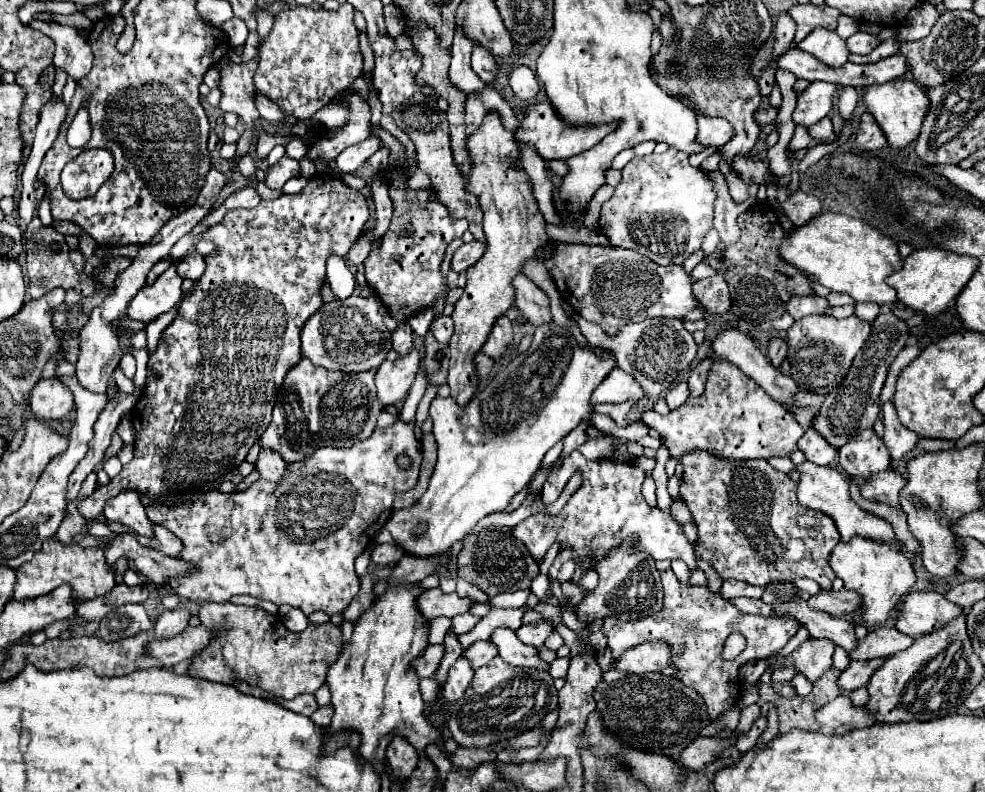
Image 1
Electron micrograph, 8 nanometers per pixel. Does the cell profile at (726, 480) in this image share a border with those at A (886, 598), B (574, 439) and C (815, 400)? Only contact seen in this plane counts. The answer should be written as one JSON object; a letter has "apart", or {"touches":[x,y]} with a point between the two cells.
{"A":{"touches":[830,556]},"B":"apart","C":"apart"}

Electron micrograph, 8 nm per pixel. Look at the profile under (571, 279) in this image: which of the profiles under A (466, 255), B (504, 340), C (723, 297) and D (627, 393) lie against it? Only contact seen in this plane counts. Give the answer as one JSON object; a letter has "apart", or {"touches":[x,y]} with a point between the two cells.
{"A":"apart","B":"apart","C":{"touches":[694,295]},"D":"apart"}

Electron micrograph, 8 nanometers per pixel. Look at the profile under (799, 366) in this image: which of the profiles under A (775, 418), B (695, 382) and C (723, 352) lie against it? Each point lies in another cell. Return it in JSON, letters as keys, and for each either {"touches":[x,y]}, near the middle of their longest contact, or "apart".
{"A":"apart","B":"apart","C":{"touches":[794,381]}}

